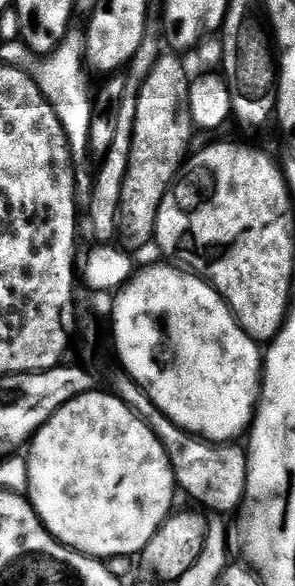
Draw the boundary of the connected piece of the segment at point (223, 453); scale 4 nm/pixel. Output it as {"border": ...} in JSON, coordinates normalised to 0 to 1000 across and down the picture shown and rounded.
{"border":[[[424,638],[407,645],[386,662],[390,674],[437,691],[519,734],[519,741],[532,744],[539,758],[569,778],[600,831],[671,857],[675,865],[712,869],[702,872],[715,875],[756,881],[786,872],[797,875],[817,865],[834,841],[837,770],[824,763],[820,766],[800,763],[800,758],[786,754],[715,758],[708,753],[685,751],[681,746],[661,746],[620,735],[539,701],[495,669],[451,647]]]}

